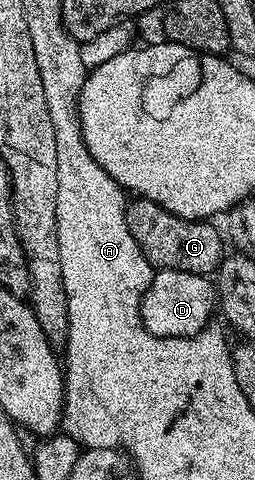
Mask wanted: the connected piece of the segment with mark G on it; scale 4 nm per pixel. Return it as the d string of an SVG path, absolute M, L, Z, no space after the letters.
M133 198L126 211L126 225L130 237L138 241L138 249L153 268L211 276L226 254L226 243L219 226L212 221L183 219L149 199Z

